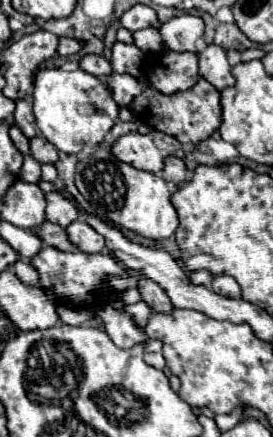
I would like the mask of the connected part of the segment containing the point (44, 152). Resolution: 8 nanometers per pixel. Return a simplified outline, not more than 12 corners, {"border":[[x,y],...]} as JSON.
{"border":[[41,134],[31,140],[31,156],[41,164],[57,162],[57,148]]}

